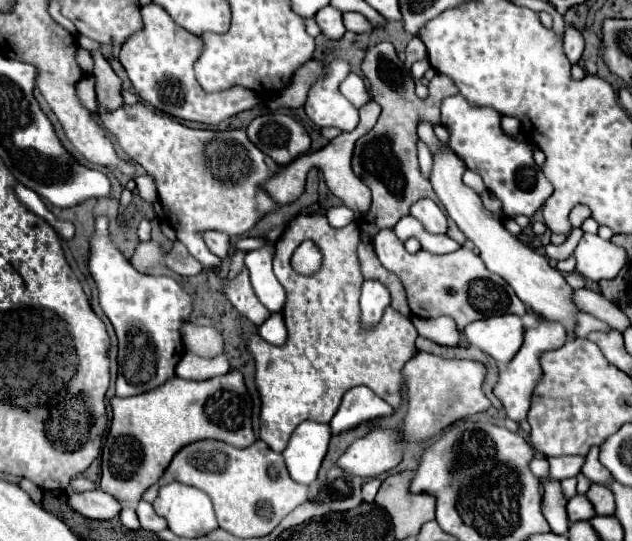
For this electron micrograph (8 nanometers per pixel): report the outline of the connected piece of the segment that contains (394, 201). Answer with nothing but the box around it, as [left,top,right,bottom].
[353,42,457,230]

